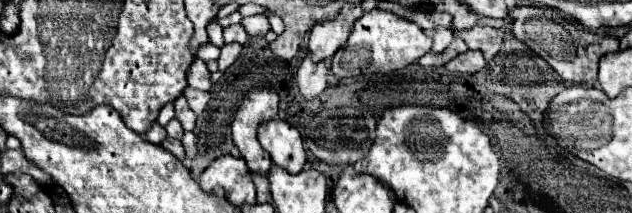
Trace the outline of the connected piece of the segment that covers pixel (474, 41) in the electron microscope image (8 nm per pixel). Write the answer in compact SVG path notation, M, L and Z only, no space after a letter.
M472 27L466 31L454 31L454 35L462 37L470 49L478 49L484 53L486 61L492 61L492 57L500 51L504 29L494 27Z

